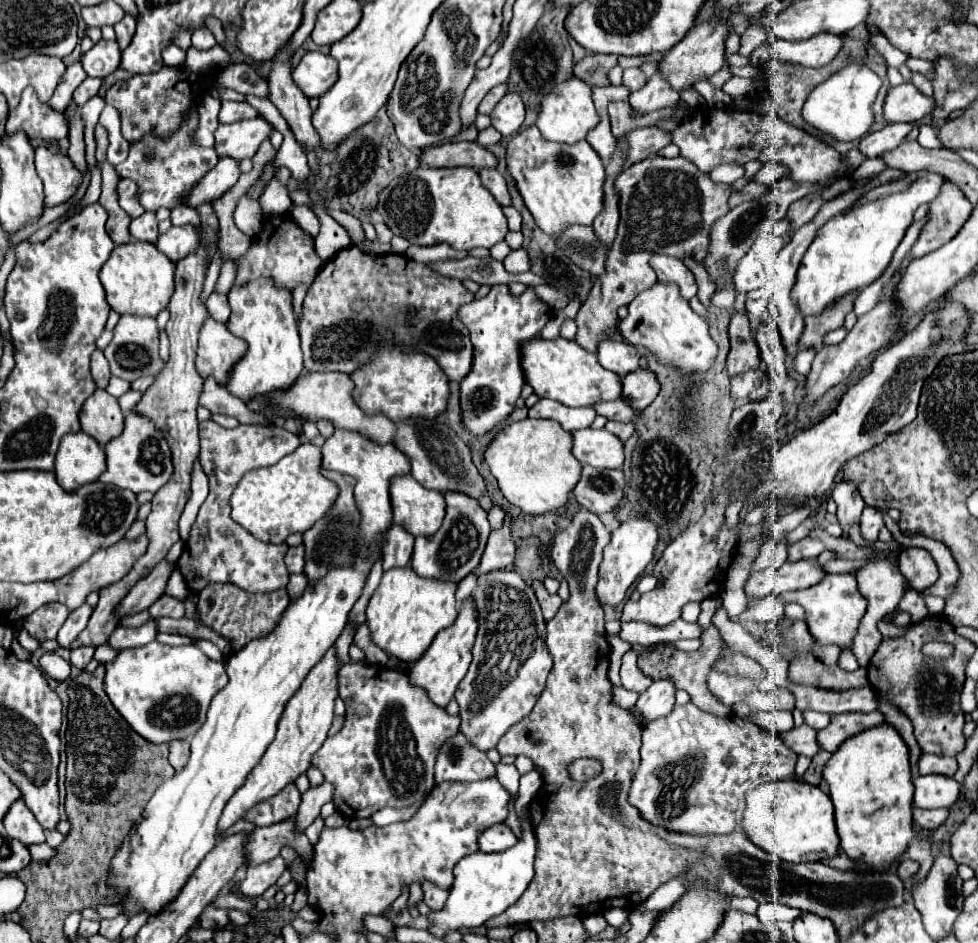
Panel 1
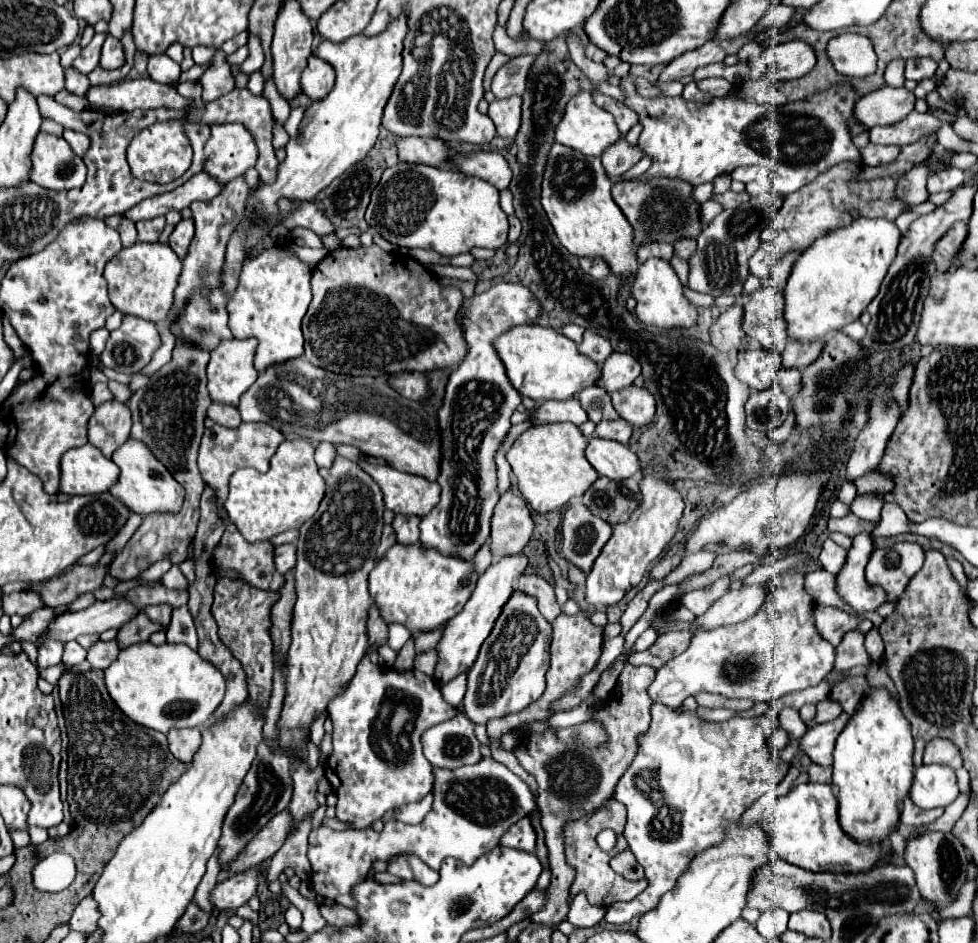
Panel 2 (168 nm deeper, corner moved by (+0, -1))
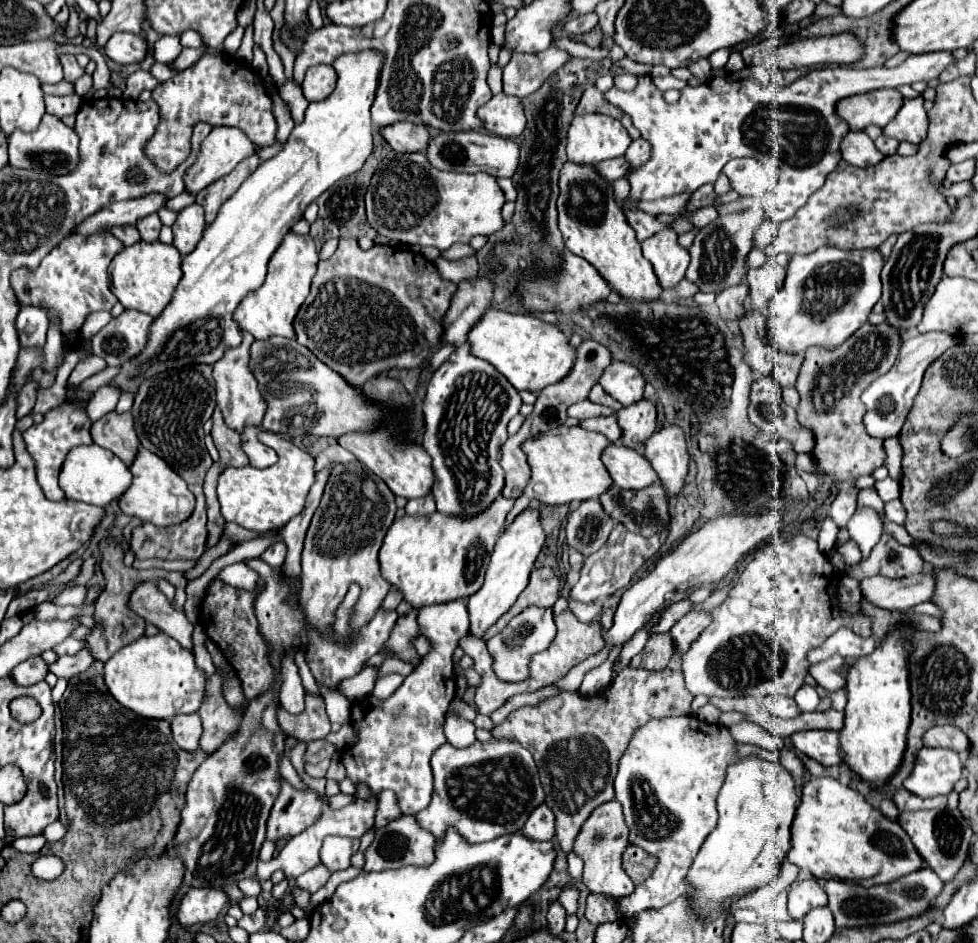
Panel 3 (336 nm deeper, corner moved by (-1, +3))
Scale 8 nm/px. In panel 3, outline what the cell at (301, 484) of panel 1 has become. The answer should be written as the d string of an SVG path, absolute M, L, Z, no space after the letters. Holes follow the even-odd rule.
M258 431L258 439L278 451L278 463L270 465L266 469L256 467L228 467L218 477L218 501L220 511L226 521L234 521L250 531L272 531L284 527L294 515L298 515L304 509L306 495L310 487L314 485L314 457L294 445L292 441L268 433Z

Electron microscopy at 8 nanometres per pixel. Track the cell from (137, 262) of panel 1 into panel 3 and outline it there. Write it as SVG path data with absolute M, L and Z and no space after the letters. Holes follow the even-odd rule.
M140 241L136 245L124 247L116 259L110 265L110 275L112 275L112 285L110 289L114 291L116 299L126 307L126 309L136 309L144 311L152 317L160 315L164 307L172 301L172 295L182 279L182 255L174 245L164 245L160 241L156 243L146 243Z

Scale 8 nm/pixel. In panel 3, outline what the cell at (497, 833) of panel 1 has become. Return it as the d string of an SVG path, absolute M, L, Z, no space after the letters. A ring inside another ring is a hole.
M546 803L536 807L524 825L524 835L534 841L548 841L554 837L554 813Z

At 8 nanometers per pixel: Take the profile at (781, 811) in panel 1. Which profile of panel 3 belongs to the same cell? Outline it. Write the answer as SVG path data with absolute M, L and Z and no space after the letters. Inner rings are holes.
M830 777L810 779L804 785L802 801L796 809L796 817L792 823L792 849L788 853L788 861L796 863L804 871L810 871L820 881L830 881L830 879L846 883L852 881L864 887L892 883L894 879L906 877L926 867L926 863L922 863L922 855L914 851L914 843L910 843L910 837L906 835L906 831L902 831L902 827L896 821L884 817L878 809L874 809L860 791L846 787Z

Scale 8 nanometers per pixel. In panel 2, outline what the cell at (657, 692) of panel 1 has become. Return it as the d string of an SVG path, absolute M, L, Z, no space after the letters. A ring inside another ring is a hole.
M777 575L769 581L771 593L767 595L761 611L757 611L747 621L737 625L727 625L721 629L697 633L691 639L691 645L685 653L671 659L655 675L655 681L649 685L649 697L653 703L663 703L667 707L678 708L682 702L699 691L719 693L733 699L751 699L751 701L773 701L785 693L801 691L823 681L835 663L835 647L819 637L813 627L809 609L813 605L811 597L803 589L803 575Z

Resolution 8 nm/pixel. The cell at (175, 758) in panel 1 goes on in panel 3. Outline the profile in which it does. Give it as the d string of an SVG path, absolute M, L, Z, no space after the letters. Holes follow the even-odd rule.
M198 713L192 715L178 715L172 719L172 735L178 747L186 751L196 751L198 749L198 739L202 735L202 721Z

